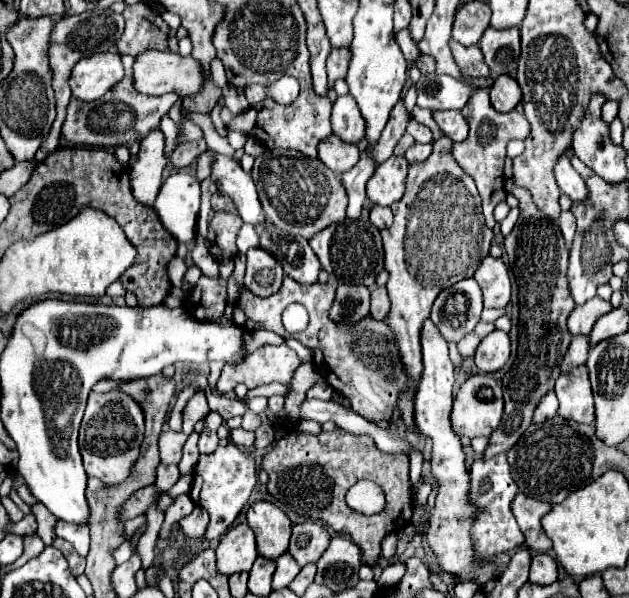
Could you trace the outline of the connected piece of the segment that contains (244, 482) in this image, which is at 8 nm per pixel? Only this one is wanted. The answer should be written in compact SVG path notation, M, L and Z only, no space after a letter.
M232 443L226 446L219 445L212 454L202 454L196 468L194 468L194 480L192 480L192 490L190 490L190 498L208 510L210 514L210 522L206 528L206 534L200 538L186 538L178 556L174 558L174 562L184 564L184 560L190 560L198 548L202 548L204 544L208 544L214 538L220 538L236 520L236 516L240 514L240 510L244 508L244 504L250 498L250 492L256 484L256 464L254 458L248 458L240 448Z

